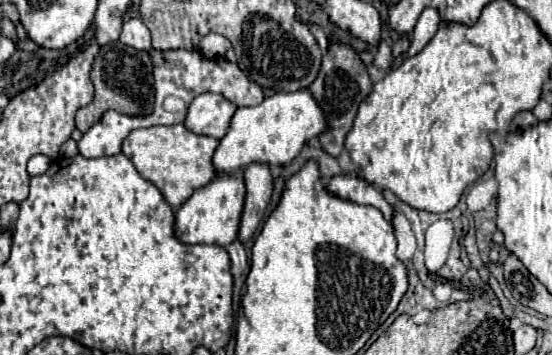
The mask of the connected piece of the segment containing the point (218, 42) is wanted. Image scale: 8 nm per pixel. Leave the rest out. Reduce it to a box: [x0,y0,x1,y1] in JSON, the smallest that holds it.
[199,33,231,59]

